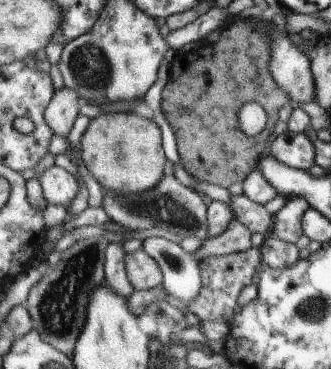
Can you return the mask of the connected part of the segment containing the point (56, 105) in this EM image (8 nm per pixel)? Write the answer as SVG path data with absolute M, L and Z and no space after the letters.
M66 85L57 90L55 99L48 106L46 113L48 126L52 128L52 132L64 137L70 134L74 122L80 116L80 108L83 103L84 101L76 90L72 90Z

